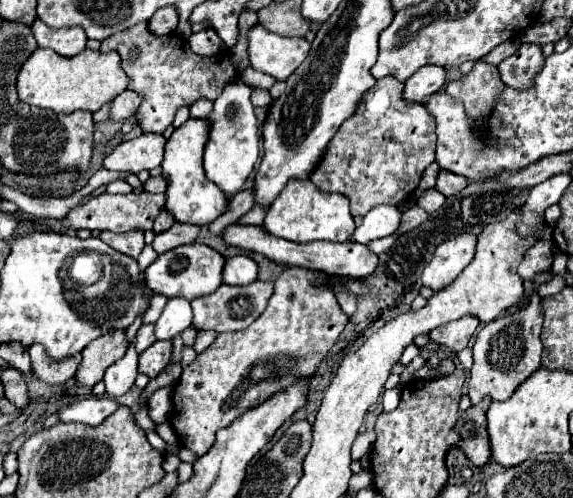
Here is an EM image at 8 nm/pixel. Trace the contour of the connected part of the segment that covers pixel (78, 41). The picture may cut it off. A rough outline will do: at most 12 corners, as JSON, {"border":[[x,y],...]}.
{"border":[[39,18],[33,36],[41,48],[75,56],[85,48],[81,28],[49,28]]}

